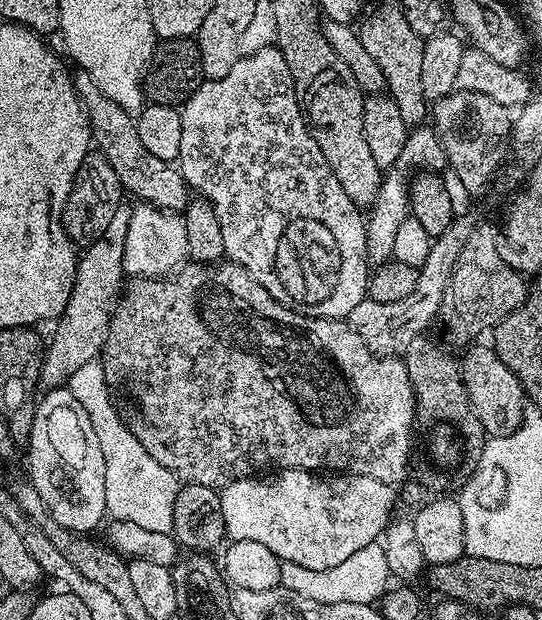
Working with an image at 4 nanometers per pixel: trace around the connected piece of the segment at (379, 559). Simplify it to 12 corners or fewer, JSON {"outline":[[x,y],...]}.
{"outline":[[364,545],[336,568],[283,562],[281,589],[320,604],[372,604],[391,576]]}

